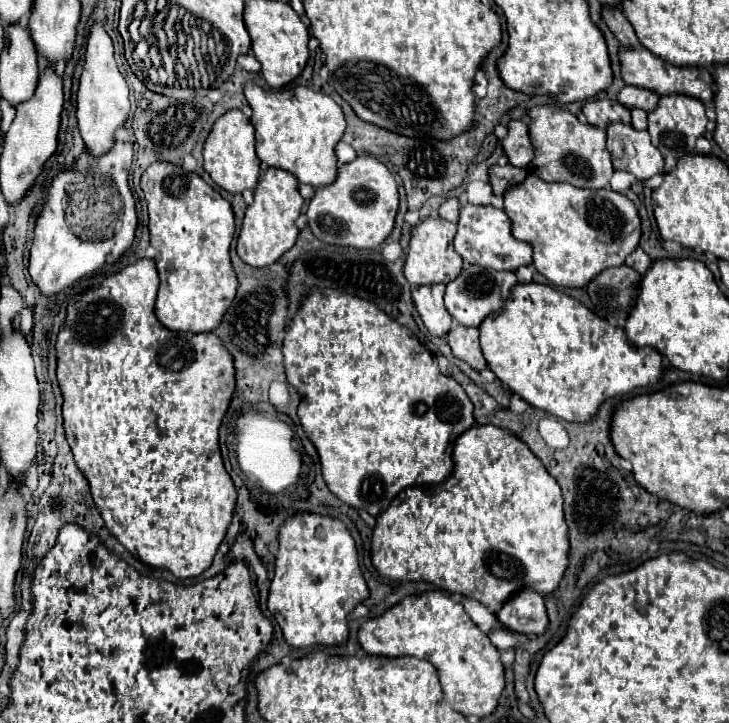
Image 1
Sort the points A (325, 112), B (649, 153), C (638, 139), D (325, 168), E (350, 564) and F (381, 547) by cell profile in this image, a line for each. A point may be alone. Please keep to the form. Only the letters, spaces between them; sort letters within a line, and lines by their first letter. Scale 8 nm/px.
A D
B C
E
F

